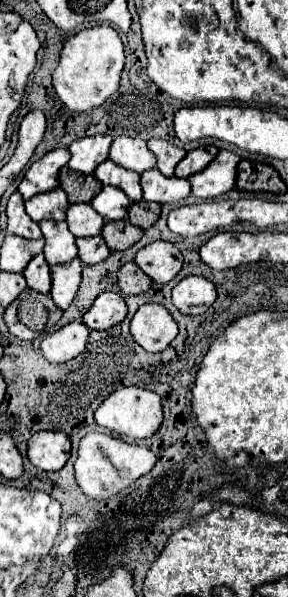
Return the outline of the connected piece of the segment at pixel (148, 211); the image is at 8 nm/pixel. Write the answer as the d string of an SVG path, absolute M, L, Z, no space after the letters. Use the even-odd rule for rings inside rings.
M148 201L132 203L128 207L128 221L140 229L148 229L160 217L160 209L162 209L160 203L148 203Z

